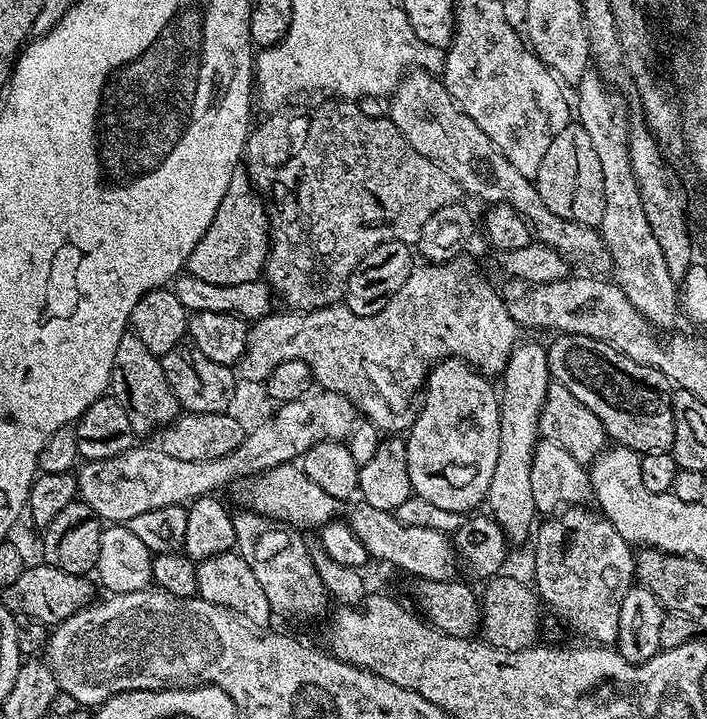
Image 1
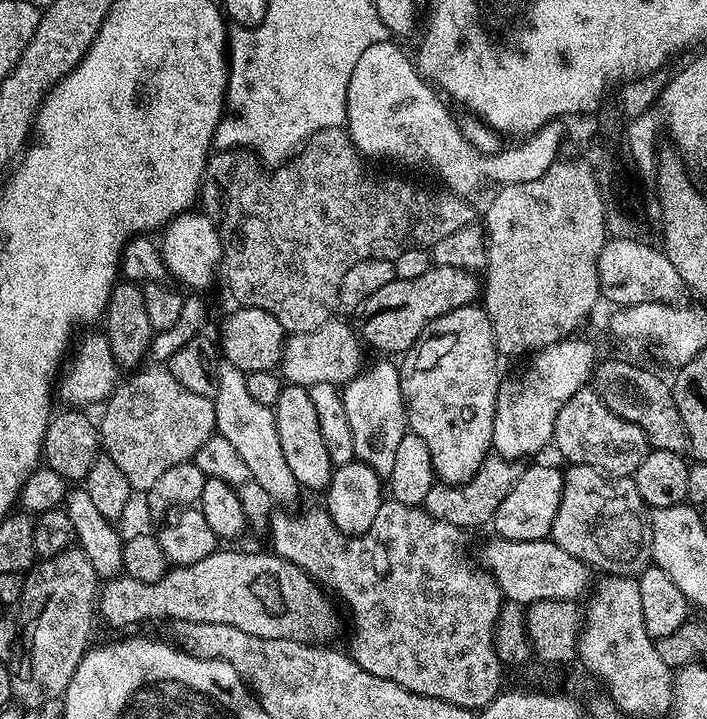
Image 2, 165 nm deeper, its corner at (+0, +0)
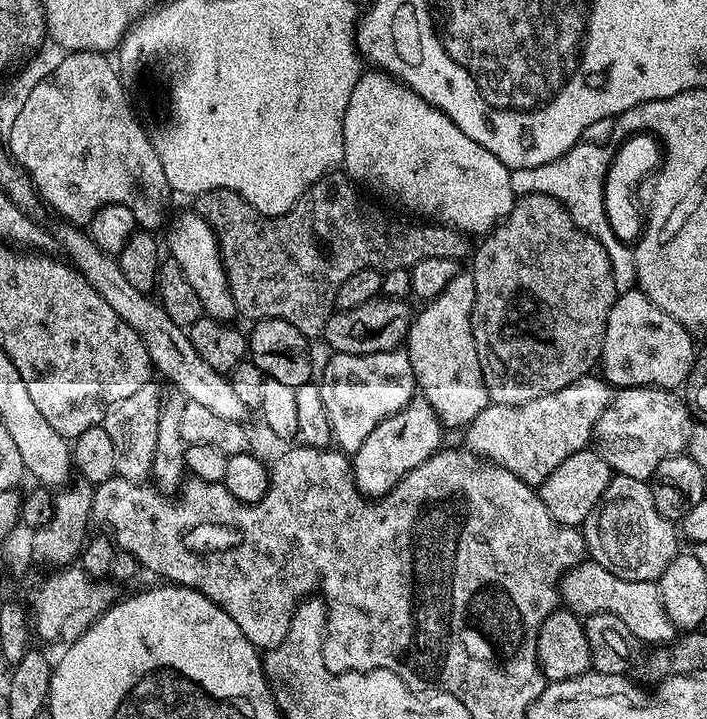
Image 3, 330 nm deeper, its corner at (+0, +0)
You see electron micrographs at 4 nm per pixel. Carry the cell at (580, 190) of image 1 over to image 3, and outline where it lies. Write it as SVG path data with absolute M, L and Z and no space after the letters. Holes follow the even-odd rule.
M537 192L519 197L513 203L508 217L500 221L475 245L470 257L470 271L474 278L474 310L472 311L474 346L478 350L478 362L482 366L484 385L491 403L518 406L522 402L534 402L534 398L542 398L542 394L554 394L554 390L562 390L562 386L570 386L574 382L578 382L595 369L592 367L600 364L607 316L618 297L618 289L616 290L618 277L616 271L612 269L612 259L609 258L602 242L591 236L589 232L583 232L581 228L577 228L576 223L572 221L570 214L559 200Z

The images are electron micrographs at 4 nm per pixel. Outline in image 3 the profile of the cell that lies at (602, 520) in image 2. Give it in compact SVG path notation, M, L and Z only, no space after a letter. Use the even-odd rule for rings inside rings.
M620 473L613 475L596 512L584 520L582 531L591 561L627 581L659 581L680 550L677 527L658 514L651 485Z

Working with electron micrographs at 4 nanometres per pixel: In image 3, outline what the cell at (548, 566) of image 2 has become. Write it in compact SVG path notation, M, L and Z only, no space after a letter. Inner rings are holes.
M585 562L571 568L560 578L560 599L563 607L569 612L583 614L585 617L602 614L614 614L614 618L622 618L626 626L640 641L648 646L671 644L678 636L678 629L668 616L666 606L662 602L659 583L650 581L627 581L620 578L602 565Z

